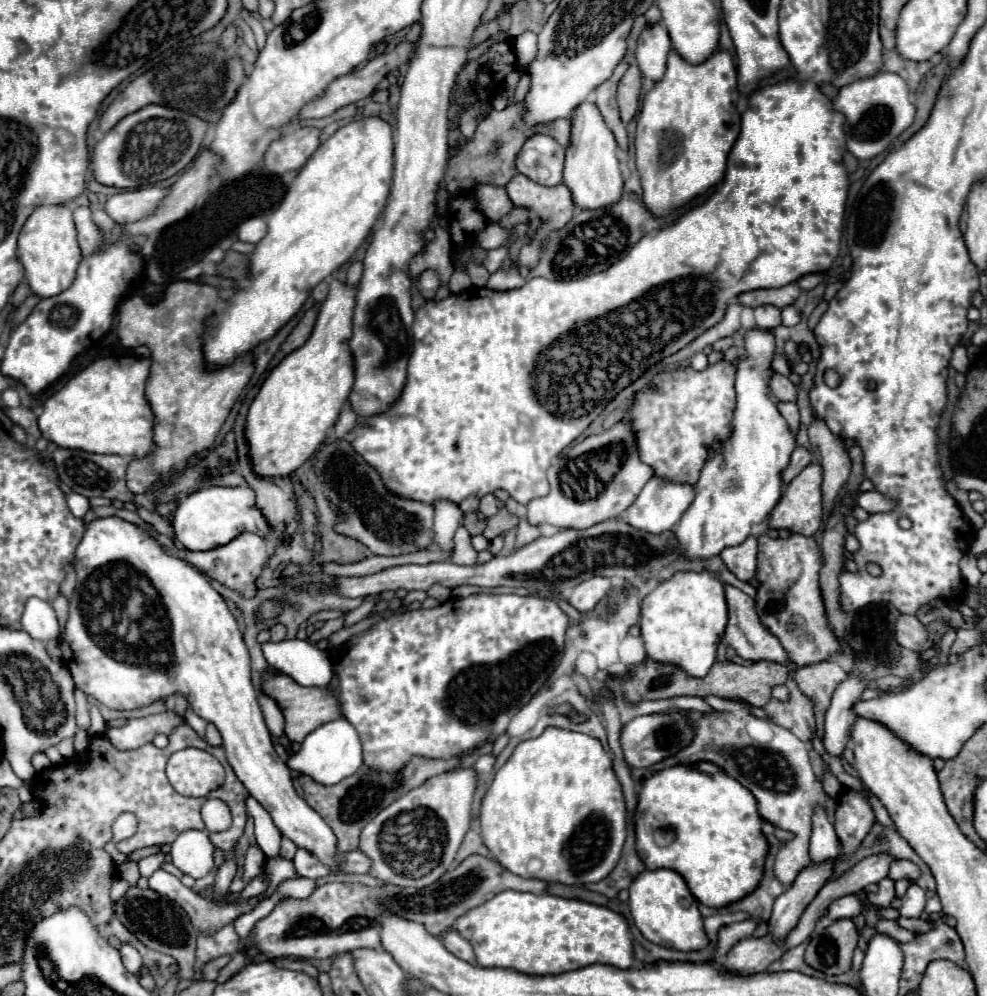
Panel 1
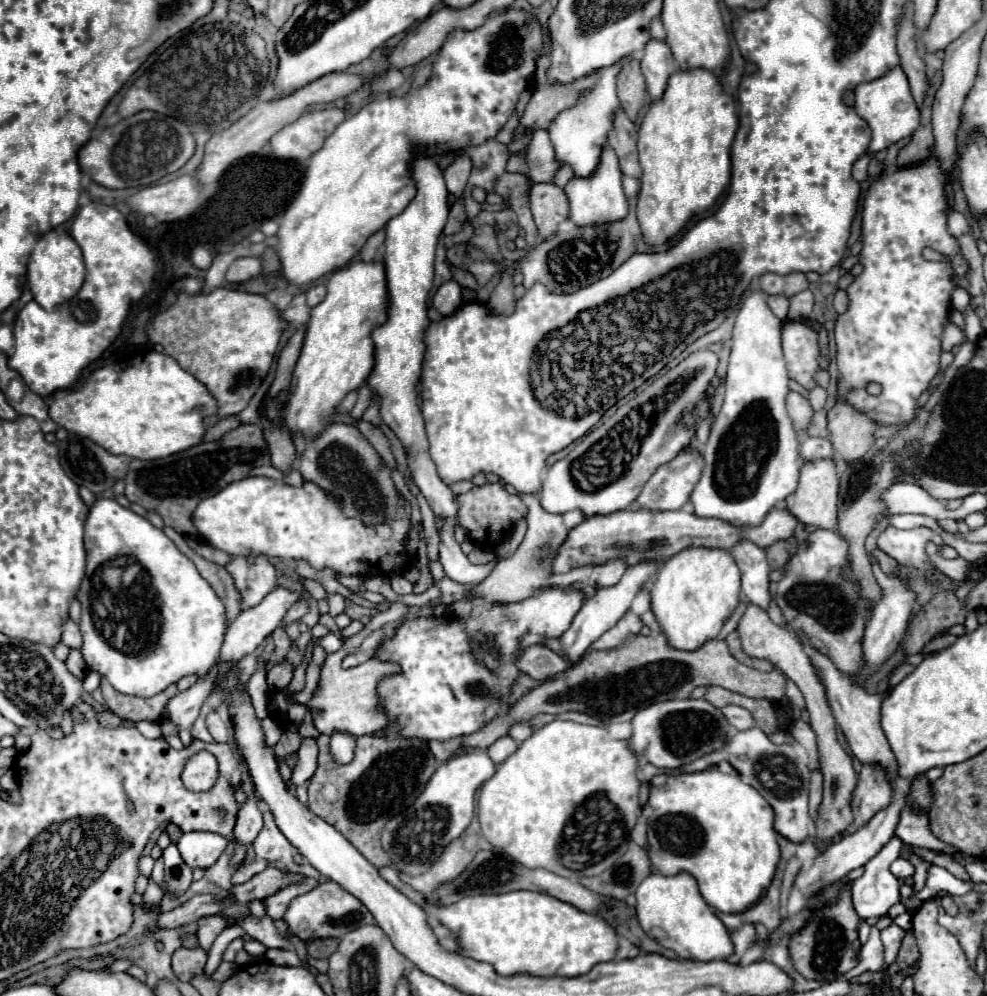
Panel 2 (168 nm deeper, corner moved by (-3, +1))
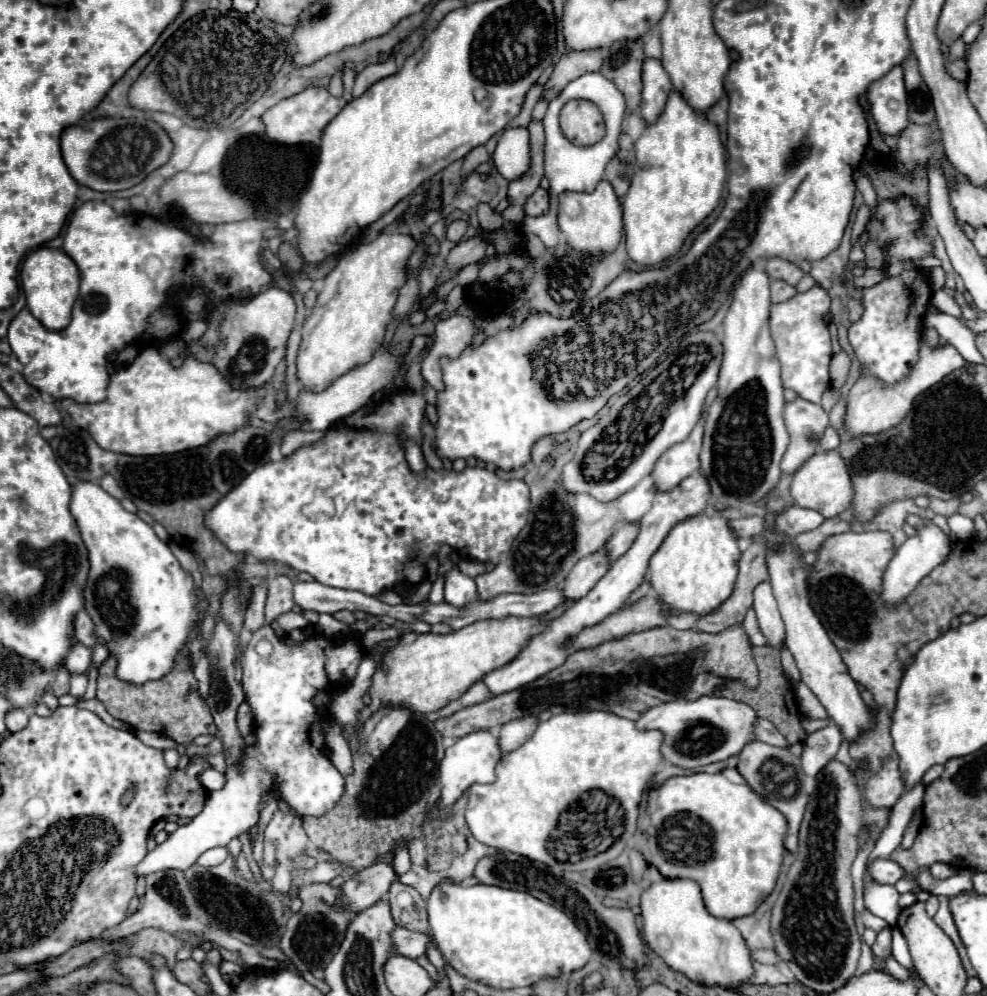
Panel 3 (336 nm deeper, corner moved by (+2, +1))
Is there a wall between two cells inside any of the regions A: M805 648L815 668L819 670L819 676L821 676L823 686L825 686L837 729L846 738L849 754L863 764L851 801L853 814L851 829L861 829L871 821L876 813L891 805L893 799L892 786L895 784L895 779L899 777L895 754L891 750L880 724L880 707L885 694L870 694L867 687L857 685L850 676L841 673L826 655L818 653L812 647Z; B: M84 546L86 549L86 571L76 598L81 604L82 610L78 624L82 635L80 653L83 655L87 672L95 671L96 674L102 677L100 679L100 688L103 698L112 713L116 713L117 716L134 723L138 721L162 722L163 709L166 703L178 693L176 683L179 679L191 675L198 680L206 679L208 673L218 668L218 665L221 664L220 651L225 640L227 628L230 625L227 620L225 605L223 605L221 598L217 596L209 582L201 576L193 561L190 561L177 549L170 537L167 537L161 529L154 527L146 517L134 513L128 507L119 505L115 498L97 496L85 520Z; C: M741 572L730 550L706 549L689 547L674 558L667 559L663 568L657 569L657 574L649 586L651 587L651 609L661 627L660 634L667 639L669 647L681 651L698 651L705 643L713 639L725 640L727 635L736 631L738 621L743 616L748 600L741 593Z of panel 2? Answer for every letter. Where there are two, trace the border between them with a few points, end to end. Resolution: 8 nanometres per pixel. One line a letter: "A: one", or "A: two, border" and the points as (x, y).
A: two, border (863, 764), (876, 764), (884, 772), (892, 785)
B: two, border (102, 678), (122, 694), (141, 697), (151, 696), (169, 684), (175, 684)
C: two, border (743, 597), (720, 628), (717, 635), (718, 638)

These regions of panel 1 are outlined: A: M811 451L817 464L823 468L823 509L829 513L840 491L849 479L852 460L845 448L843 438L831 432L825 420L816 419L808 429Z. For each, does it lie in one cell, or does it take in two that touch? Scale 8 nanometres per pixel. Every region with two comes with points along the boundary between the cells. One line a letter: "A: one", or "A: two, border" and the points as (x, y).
A: one

